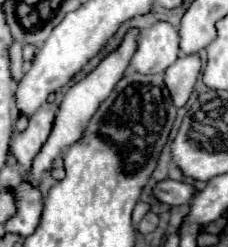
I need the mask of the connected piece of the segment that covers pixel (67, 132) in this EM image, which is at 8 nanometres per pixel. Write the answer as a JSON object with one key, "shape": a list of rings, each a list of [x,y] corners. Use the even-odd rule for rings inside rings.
{"shape":[[[130,30],[130,32],[126,34],[124,42],[120,44],[120,48],[116,48],[112,54],[108,54],[108,56],[98,64],[96,70],[92,70],[84,80],[76,82],[76,84],[64,94],[64,100],[62,100],[60,110],[58,110],[58,114],[56,114],[56,122],[54,122],[52,134],[50,134],[50,138],[46,140],[46,144],[42,146],[40,154],[34,158],[34,164],[32,164],[32,170],[30,170],[30,178],[28,178],[28,180],[30,180],[34,186],[38,184],[40,176],[52,166],[52,160],[60,154],[60,150],[62,150],[64,146],[68,146],[68,144],[74,144],[74,142],[82,136],[82,132],[86,130],[86,126],[88,126],[88,122],[90,122],[90,118],[92,118],[92,114],[94,114],[94,112],[98,110],[98,106],[110,96],[112,88],[114,88],[114,86],[118,84],[118,80],[124,76],[124,70],[128,68],[128,62],[130,62],[130,58],[132,58],[134,50],[136,50],[136,38],[138,38],[138,30]]]}

